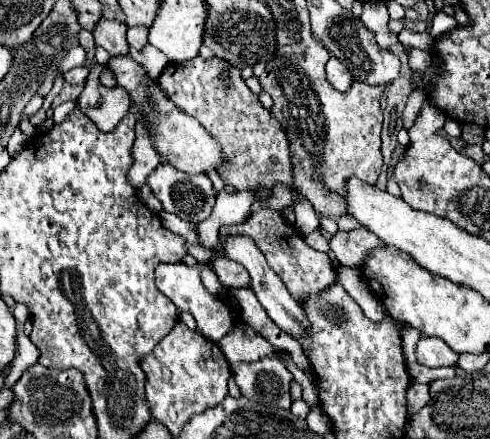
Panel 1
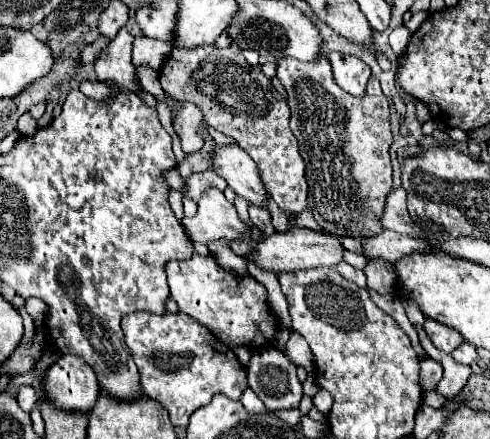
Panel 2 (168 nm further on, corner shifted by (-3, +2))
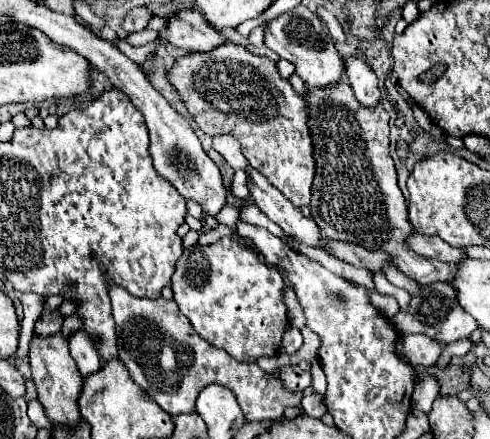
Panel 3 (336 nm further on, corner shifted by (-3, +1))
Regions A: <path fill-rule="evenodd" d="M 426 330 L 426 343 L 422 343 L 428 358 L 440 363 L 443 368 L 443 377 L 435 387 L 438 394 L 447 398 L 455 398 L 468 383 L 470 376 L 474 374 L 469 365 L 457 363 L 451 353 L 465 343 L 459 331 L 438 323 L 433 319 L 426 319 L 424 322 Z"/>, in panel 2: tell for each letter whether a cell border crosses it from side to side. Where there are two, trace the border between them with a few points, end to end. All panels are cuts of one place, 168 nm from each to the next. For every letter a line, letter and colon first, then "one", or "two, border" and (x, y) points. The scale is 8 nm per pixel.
A: two, border (428, 337), (437, 348), (450, 354)

